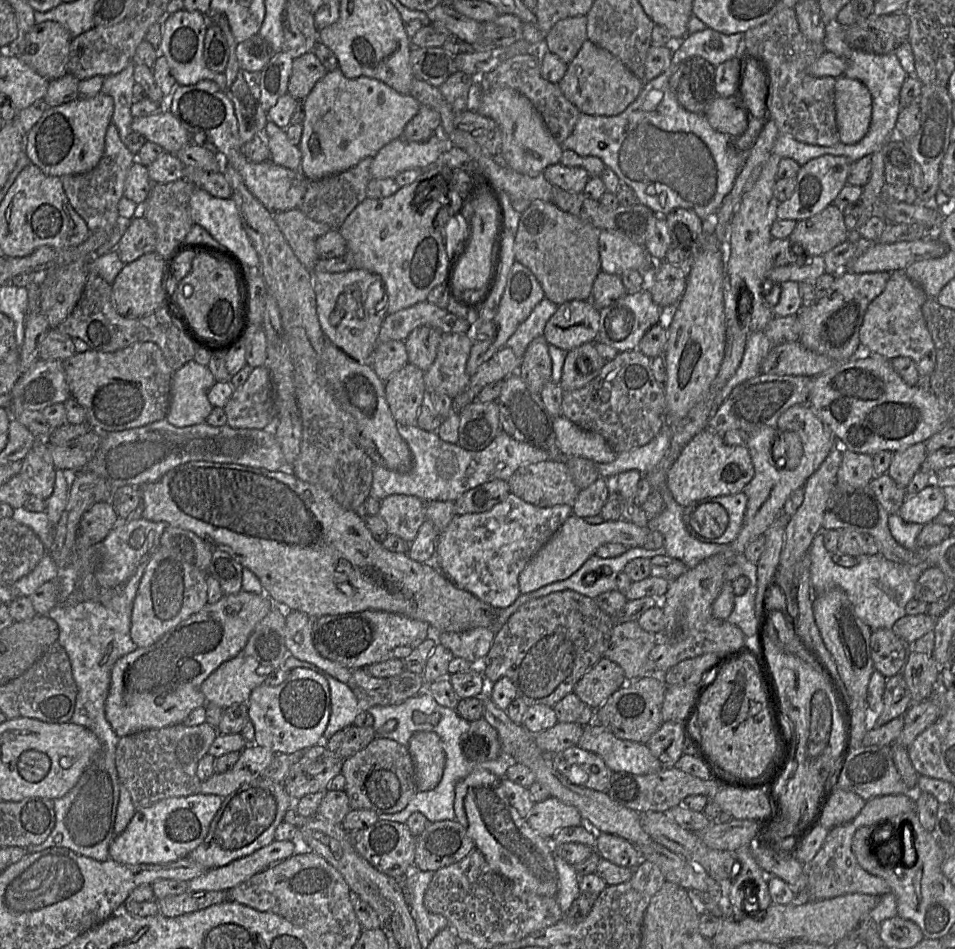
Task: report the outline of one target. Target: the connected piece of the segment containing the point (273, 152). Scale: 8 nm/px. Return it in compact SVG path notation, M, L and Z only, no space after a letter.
M268 121L265 127L265 139L270 150L271 161L291 170L300 170L302 153L299 146L289 141L285 129Z

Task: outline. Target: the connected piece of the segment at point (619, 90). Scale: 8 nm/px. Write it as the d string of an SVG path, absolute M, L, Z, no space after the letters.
M587 39L575 58L567 64L567 71L557 84L563 95L581 113L614 116L622 113L637 99L644 82L637 78L617 57Z

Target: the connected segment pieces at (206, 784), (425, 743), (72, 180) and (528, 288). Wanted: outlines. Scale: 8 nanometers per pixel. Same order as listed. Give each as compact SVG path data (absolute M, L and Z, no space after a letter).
M249 744L241 750L238 761L230 770L220 774L213 773L209 779L201 782L199 793L224 798L242 785L260 777L275 755L276 753L266 747Z
M431 731L415 732L408 744L417 791L434 789L442 779L446 757L440 737Z
M110 123L106 131L104 152L97 166L87 173L65 175L61 178L64 192L71 206L86 222L90 232L112 231L121 223L118 203L124 194L128 170L136 160L136 156L120 139L117 127Z
M515 261L506 280L500 305L493 319L494 332L487 340L474 341L466 364L466 372L472 376L477 369L505 346L507 340L531 314L536 305L545 298L543 288L530 269Z

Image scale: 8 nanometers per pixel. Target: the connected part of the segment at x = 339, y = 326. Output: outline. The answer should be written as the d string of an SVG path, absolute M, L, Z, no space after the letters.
M359 268L311 274L317 317L326 339L354 360L370 363L386 316L387 296L380 276Z

